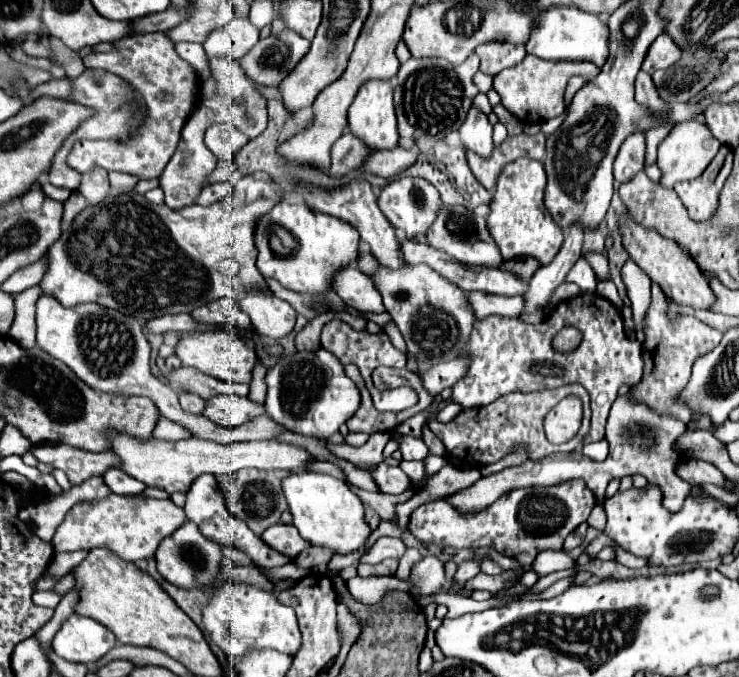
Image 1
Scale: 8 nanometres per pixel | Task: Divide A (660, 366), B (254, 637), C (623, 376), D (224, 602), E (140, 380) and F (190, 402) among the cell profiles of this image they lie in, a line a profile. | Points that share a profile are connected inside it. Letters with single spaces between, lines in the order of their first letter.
A
B D
C
E
F

